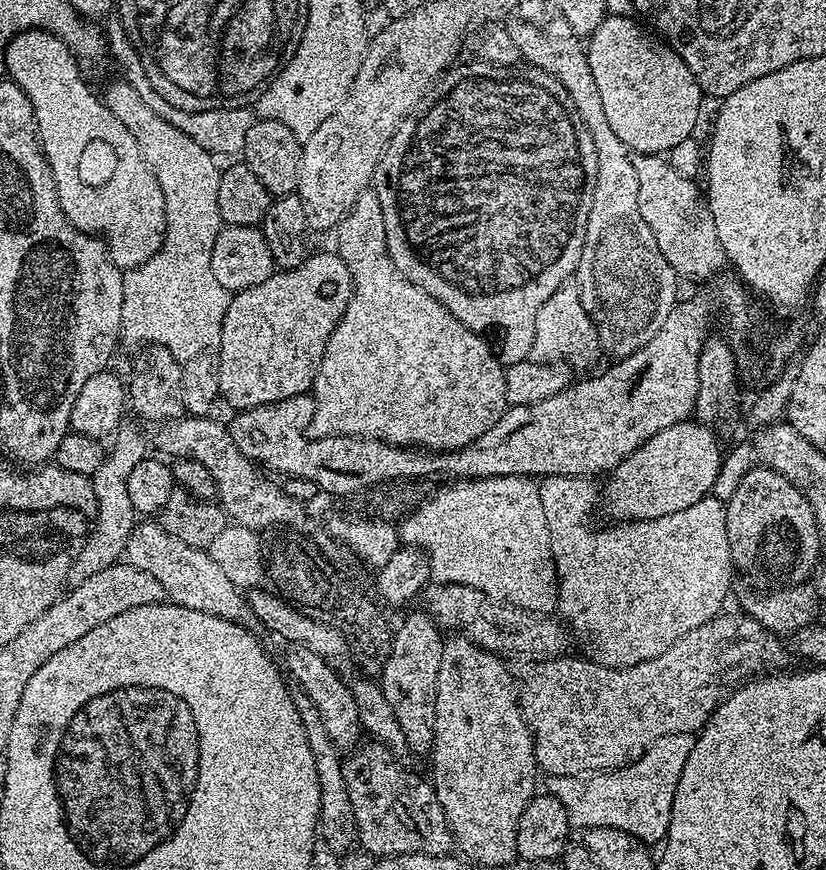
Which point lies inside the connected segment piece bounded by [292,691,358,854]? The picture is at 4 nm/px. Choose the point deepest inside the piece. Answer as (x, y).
(337, 827)

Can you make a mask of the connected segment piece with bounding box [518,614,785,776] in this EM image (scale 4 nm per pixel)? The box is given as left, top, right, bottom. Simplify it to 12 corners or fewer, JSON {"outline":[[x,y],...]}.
{"outline":[[716,616],[629,668],[573,654],[518,684],[537,765],[582,776],[703,728],[783,669],[777,633]]}

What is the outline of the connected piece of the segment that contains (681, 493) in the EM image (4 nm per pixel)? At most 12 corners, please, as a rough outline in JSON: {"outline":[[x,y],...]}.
{"outline":[[689,418],[658,430],[602,488],[616,522],[709,495],[722,447]]}

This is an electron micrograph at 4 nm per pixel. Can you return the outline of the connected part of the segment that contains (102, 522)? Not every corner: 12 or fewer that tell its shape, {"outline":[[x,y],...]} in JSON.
{"outline":[[120,440],[92,478],[94,527],[68,584],[121,563],[138,520],[126,478],[145,459]]}

